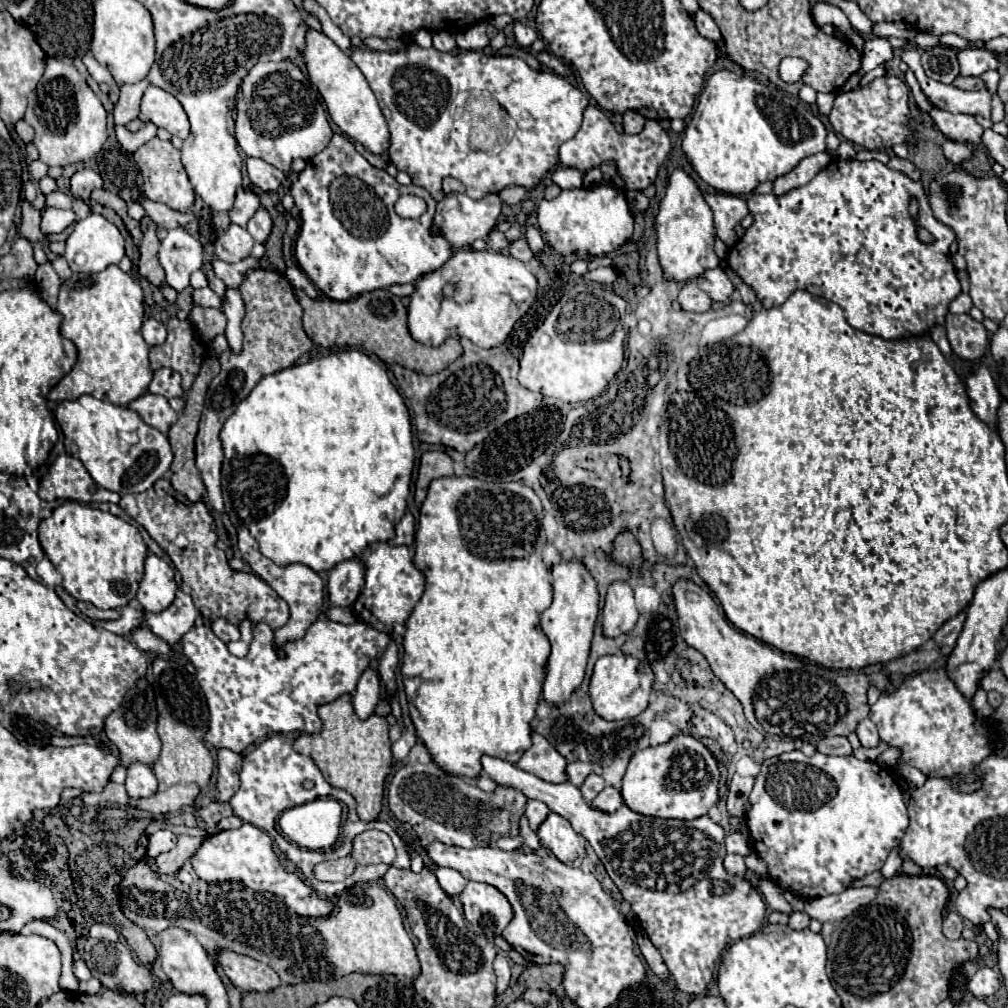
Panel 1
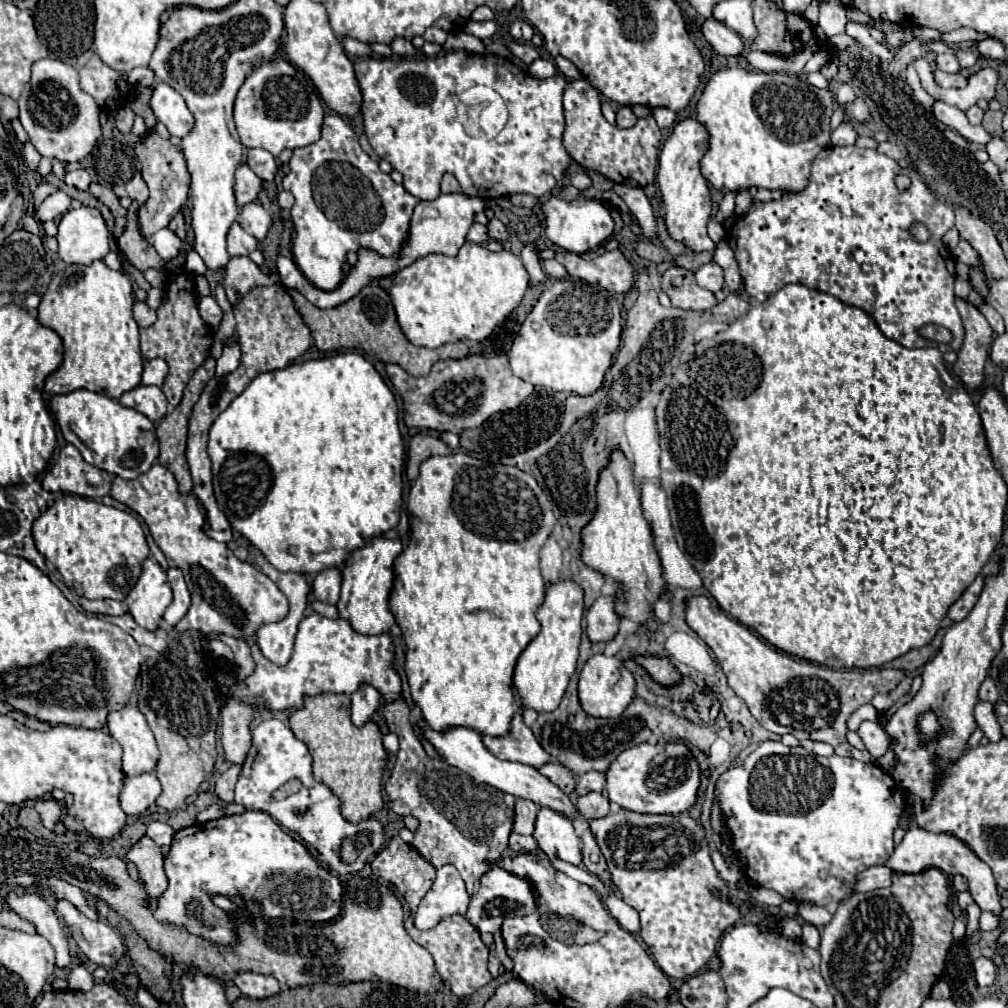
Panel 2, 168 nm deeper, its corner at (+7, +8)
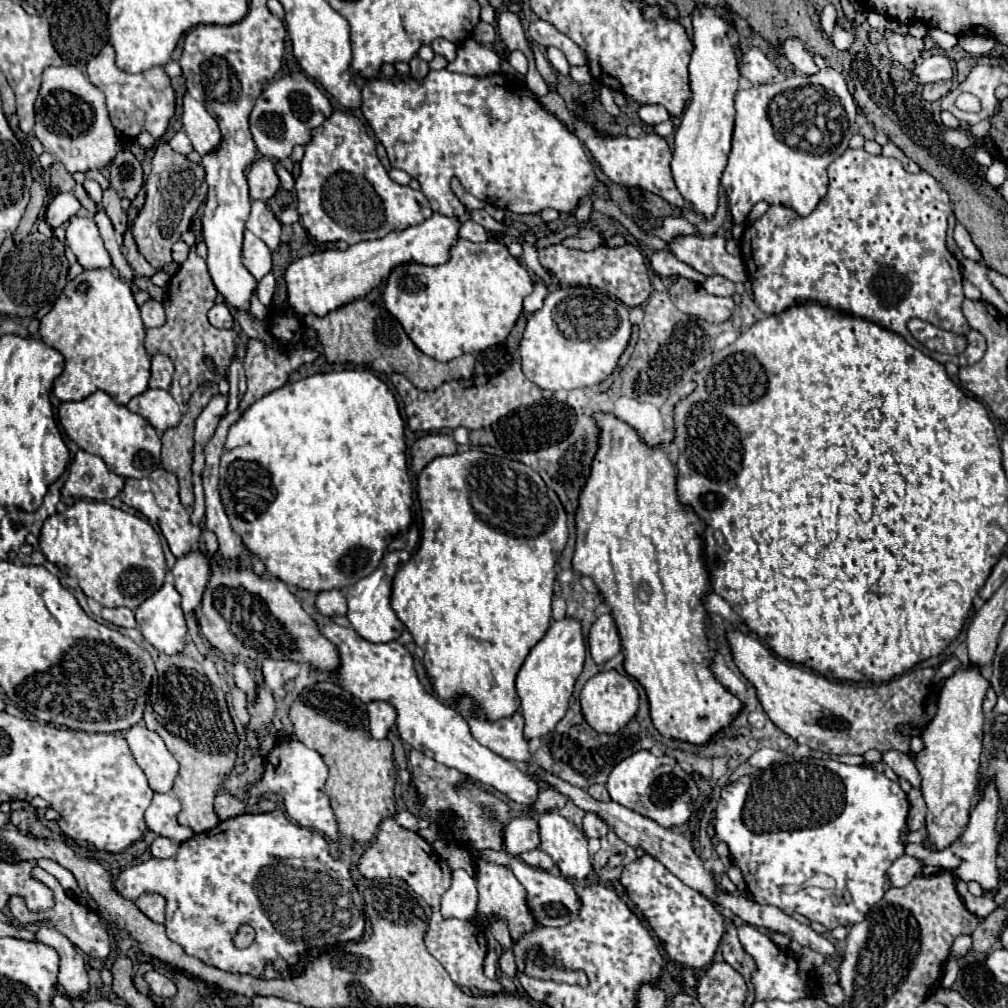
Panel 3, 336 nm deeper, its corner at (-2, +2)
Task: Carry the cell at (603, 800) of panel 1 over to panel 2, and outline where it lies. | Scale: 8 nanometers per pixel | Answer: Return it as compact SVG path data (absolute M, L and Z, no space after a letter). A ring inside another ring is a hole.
M588 793L578 799L576 809L586 817L586 819L600 819L610 813L610 801L602 793Z

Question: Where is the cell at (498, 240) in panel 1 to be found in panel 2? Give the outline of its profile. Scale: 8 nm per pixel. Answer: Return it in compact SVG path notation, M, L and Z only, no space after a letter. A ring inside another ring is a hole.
M474 223L466 235L468 241L474 241L474 243L486 243L488 241L488 229L480 223Z

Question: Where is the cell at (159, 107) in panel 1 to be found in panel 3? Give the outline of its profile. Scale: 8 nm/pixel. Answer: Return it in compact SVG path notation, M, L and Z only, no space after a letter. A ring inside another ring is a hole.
M189 93L183 95L181 125L183 125L183 131L187 133L187 137L191 139L193 149L199 155L207 155L219 145L221 133L219 133L215 117L211 117L207 113L207 109L203 107L203 103L195 101Z

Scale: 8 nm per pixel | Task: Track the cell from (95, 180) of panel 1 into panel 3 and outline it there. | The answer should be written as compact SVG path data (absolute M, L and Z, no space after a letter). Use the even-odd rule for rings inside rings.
M85 179L83 187L85 187L87 195L89 195L95 203L101 203L101 193L103 193L103 189L101 189L101 185L99 185L97 181L93 181L93 179Z

